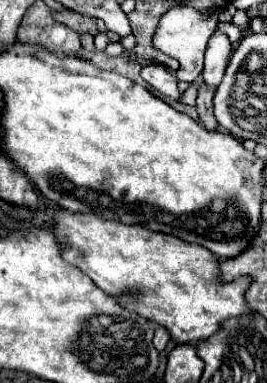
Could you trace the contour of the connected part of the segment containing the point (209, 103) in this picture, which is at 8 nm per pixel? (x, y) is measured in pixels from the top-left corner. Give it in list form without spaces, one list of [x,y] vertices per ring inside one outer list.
[[[207,83],[199,85],[199,95],[197,95],[197,111],[199,111],[199,119],[205,125],[207,131],[215,131],[217,121],[213,115],[213,87],[209,87]]]

